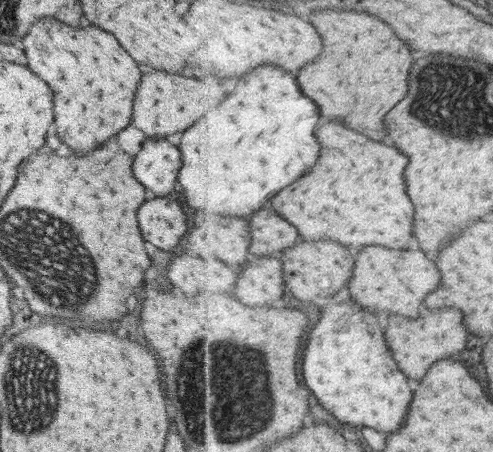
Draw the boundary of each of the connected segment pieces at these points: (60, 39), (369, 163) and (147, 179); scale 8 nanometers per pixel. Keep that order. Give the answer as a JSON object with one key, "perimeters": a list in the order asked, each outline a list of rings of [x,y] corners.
{"perimeters":[[[[44,18],[32,26],[30,34],[24,38],[22,44],[24,44],[24,52],[28,58],[30,70],[40,80],[50,84],[50,90],[54,94],[54,106],[56,106],[54,108],[56,124],[58,124],[56,136],[64,144],[68,144],[70,150],[74,150],[76,154],[88,154],[130,124],[134,94],[136,94],[142,74],[136,62],[130,58],[130,54],[118,44],[118,40],[112,34],[100,28],[94,28],[94,26],[74,30],[70,26],[64,26],[58,20]]],[[[328,122],[318,130],[318,138],[324,150],[316,170],[304,176],[302,182],[284,190],[271,205],[286,220],[299,228],[302,239],[305,240],[336,240],[336,242],[342,240],[342,244],[356,248],[378,244],[408,250],[410,240],[414,236],[414,220],[416,220],[416,206],[408,196],[406,184],[406,168],[410,164],[410,156],[400,152],[398,148],[370,140],[368,136],[348,128],[342,122]]],[[[146,140],[134,160],[134,176],[156,196],[168,196],[174,190],[182,163],[181,152],[170,142]]]]}

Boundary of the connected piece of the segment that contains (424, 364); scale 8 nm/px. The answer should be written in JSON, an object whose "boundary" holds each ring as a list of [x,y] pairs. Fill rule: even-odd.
{"boundary":[[[458,308],[432,310],[428,316],[424,316],[424,320],[422,320],[422,317],[416,318],[416,320],[401,314],[390,314],[384,339],[388,342],[388,347],[394,354],[394,360],[398,362],[398,366],[404,366],[404,372],[420,372],[420,374],[408,374],[408,378],[422,380],[436,362],[440,362],[444,358],[450,358],[450,354],[454,356],[456,352],[466,350],[470,330],[464,324],[464,320],[466,320],[464,312],[460,312]],[[420,322],[424,322],[424,326]],[[418,324],[420,324],[422,330],[418,328]],[[406,338],[418,338],[418,340],[406,340]]]}

